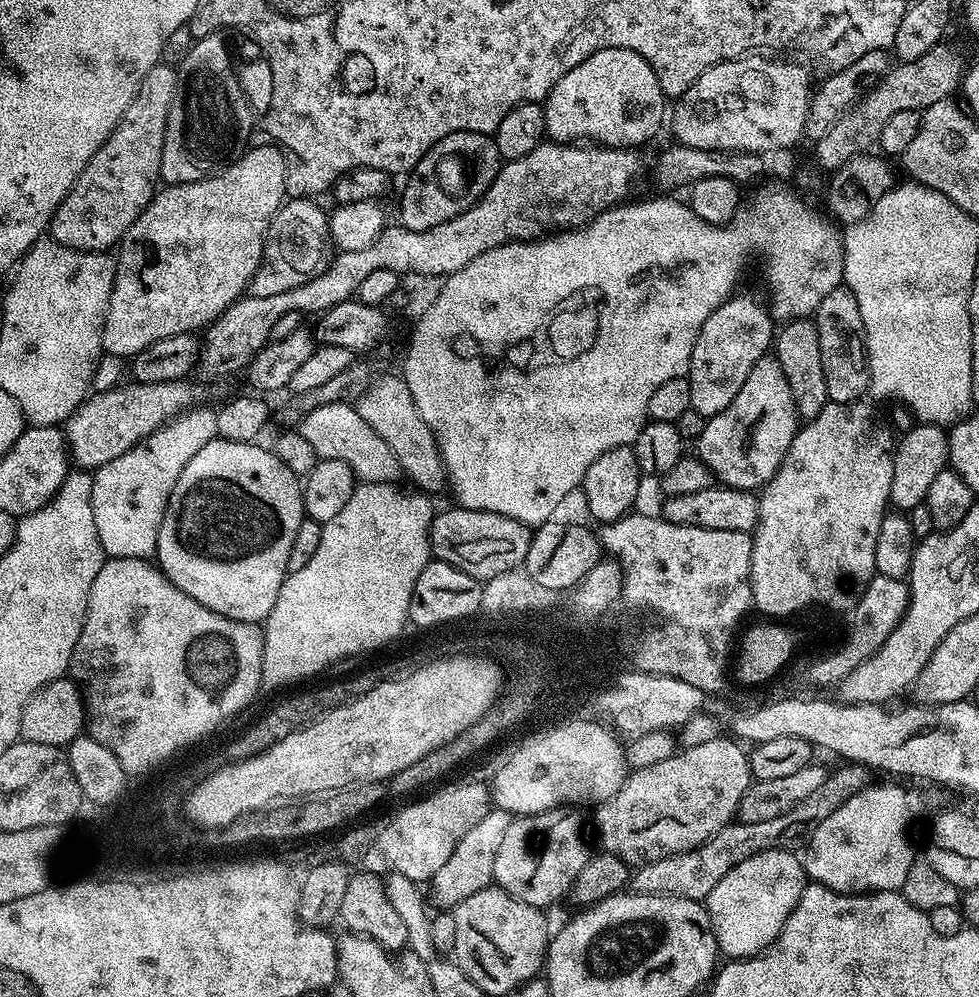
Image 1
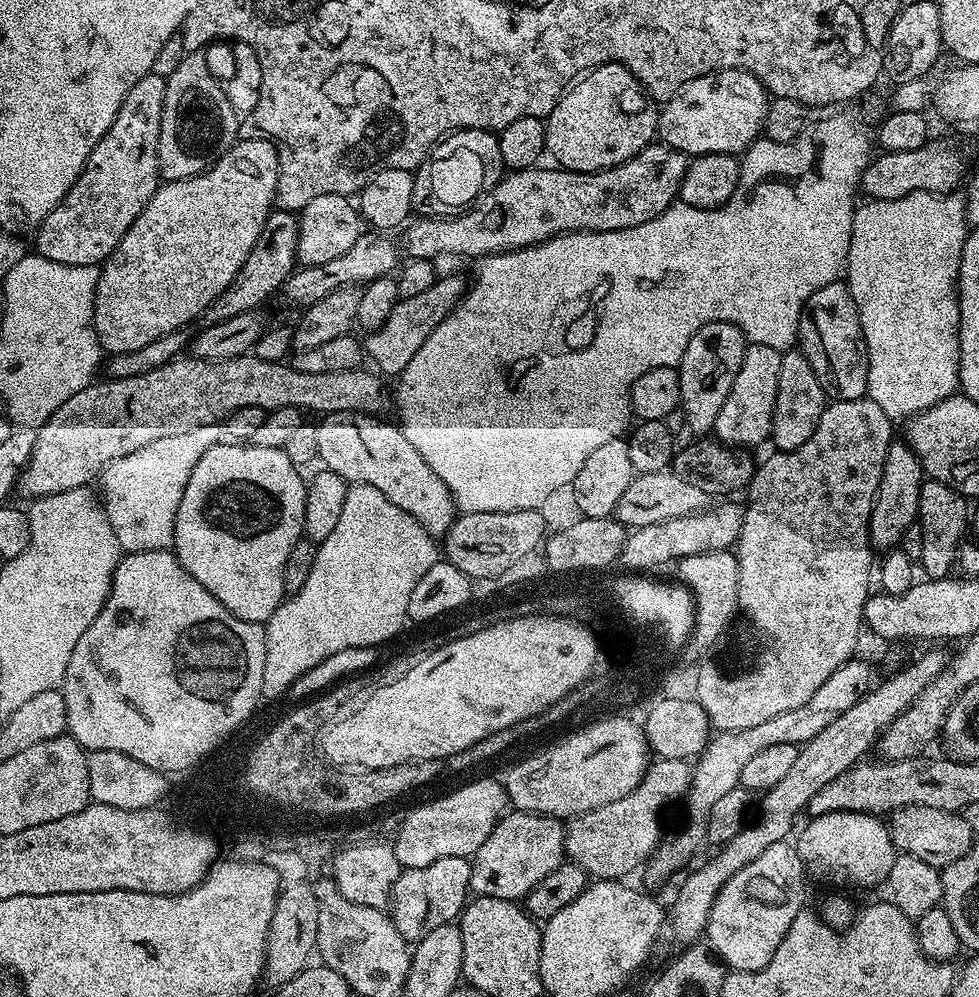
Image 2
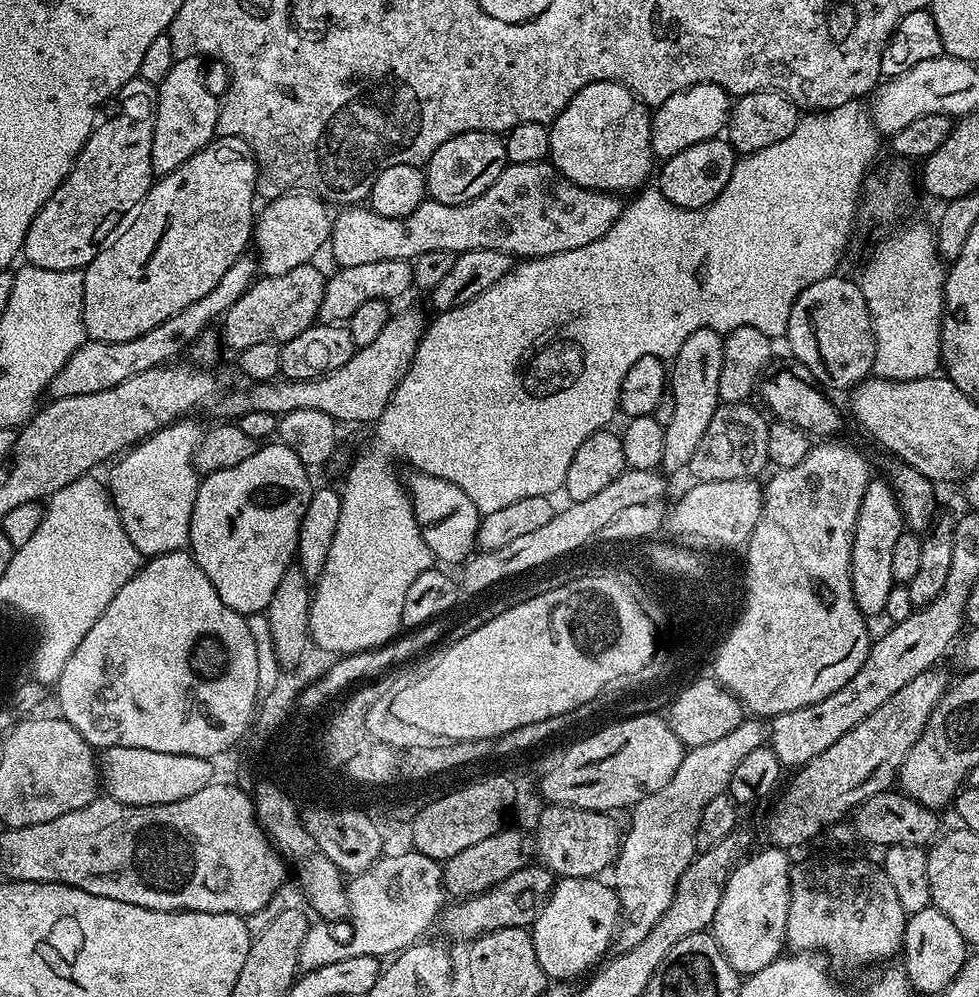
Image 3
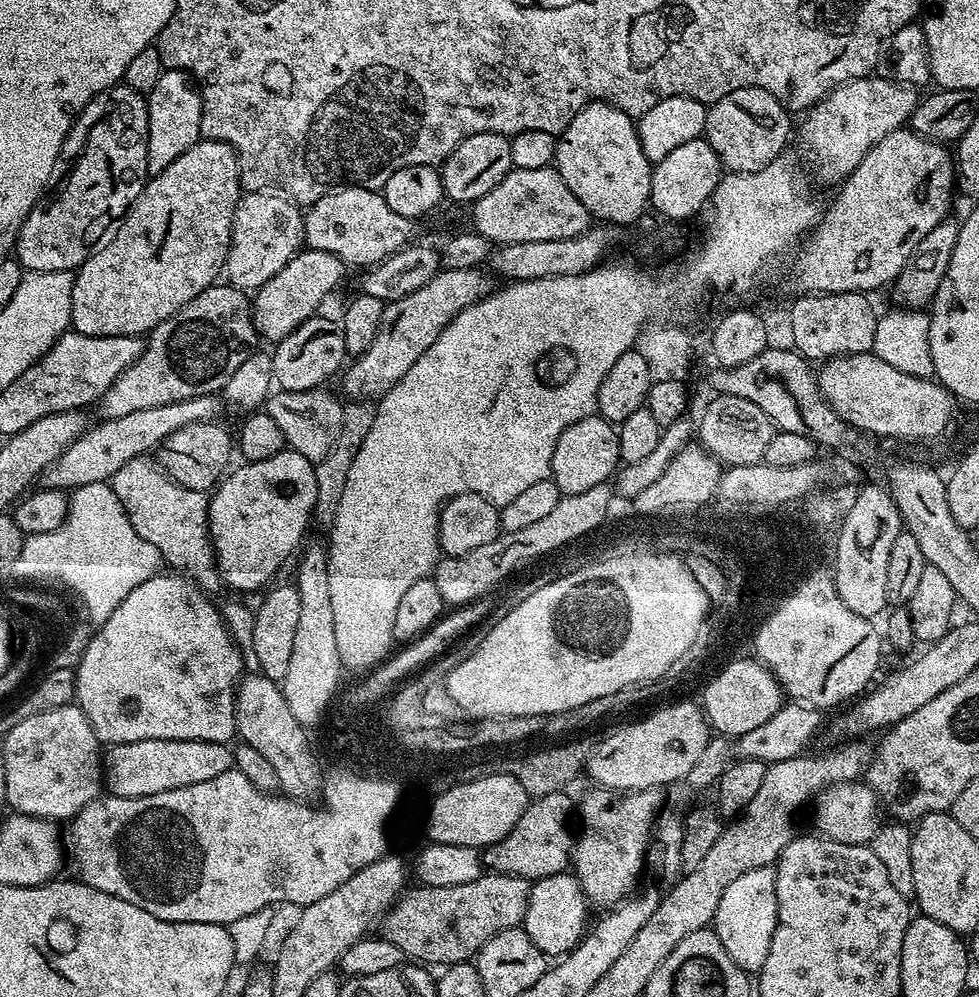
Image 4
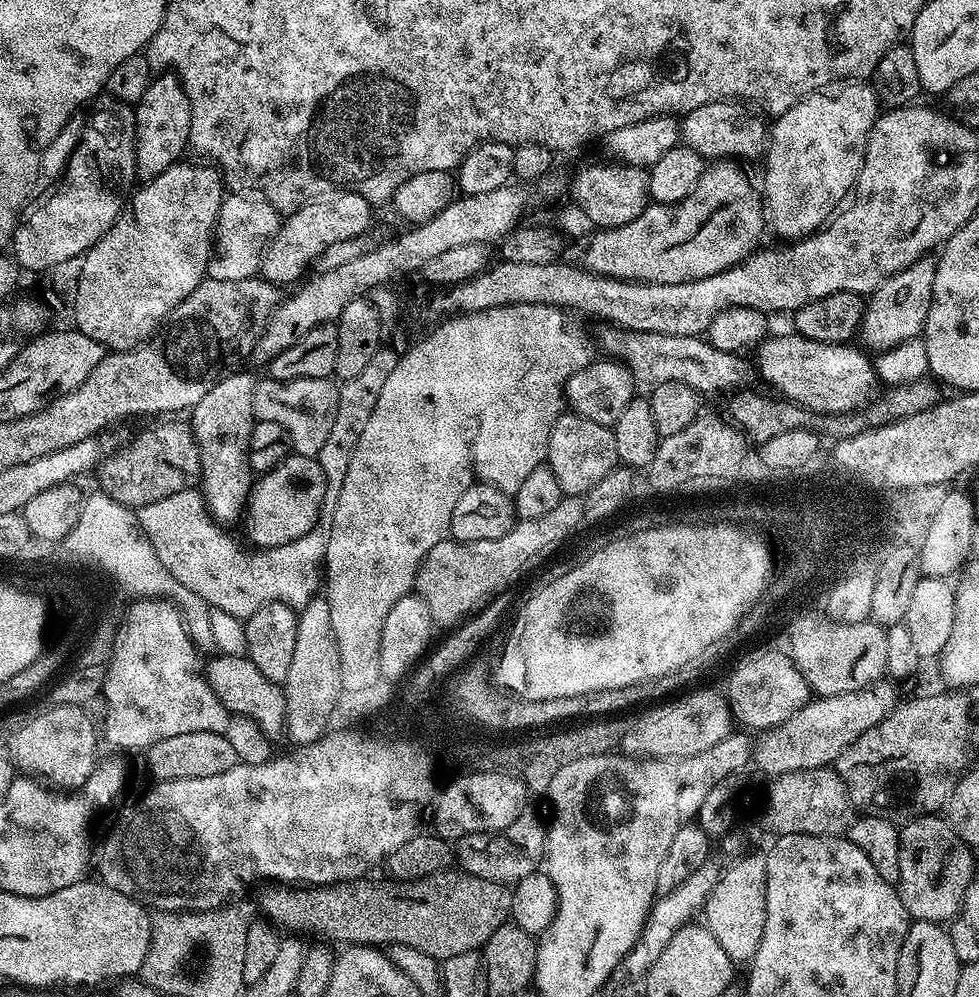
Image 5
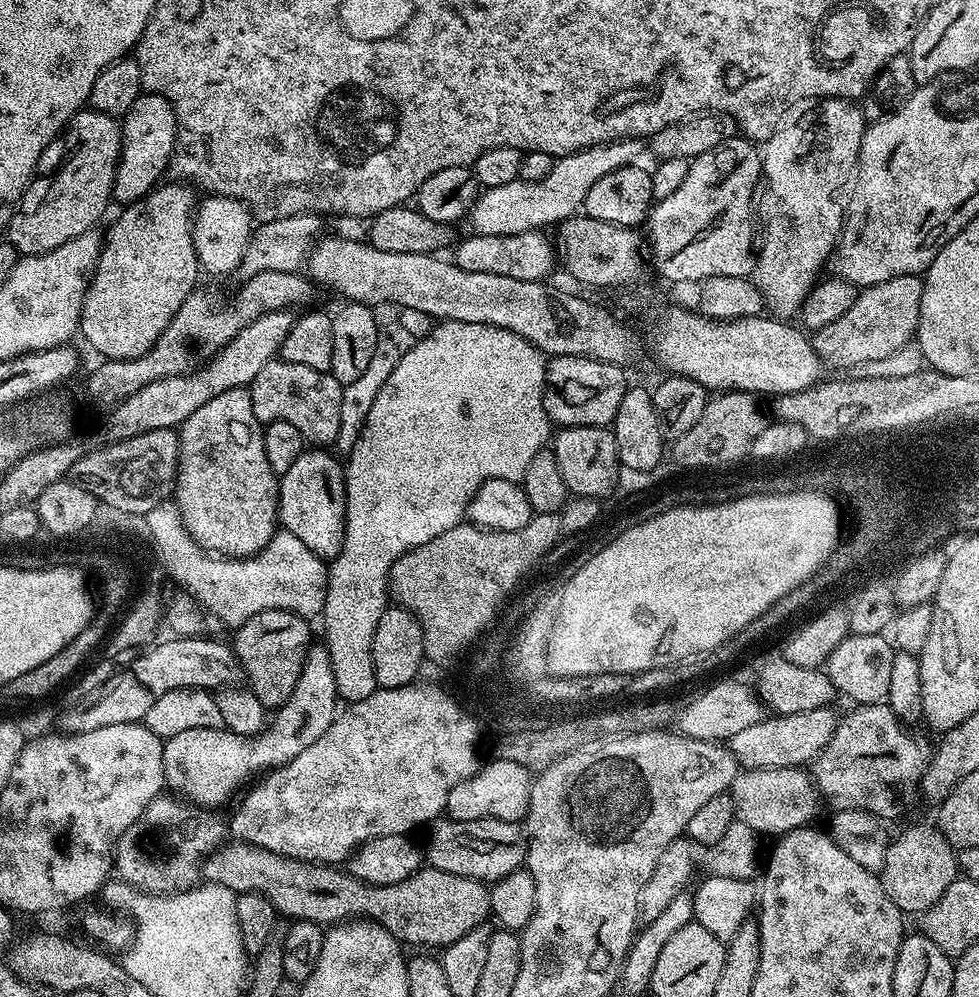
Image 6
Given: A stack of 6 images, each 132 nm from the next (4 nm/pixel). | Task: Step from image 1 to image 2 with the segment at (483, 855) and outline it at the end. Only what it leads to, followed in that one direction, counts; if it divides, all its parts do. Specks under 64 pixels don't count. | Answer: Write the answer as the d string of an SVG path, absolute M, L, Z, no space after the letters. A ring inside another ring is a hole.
M466 856L438 858L438 862L430 862L430 866L403 869L390 897L390 915L398 934L402 934L405 941L418 942L430 934L430 930L453 923L464 911L471 887L472 862Z

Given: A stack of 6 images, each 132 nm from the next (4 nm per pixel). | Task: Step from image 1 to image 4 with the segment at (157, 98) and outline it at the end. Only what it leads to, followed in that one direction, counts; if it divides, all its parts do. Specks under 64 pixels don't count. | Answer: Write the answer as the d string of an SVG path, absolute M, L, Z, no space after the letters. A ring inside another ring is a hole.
M117 86L111 89L112 109L105 114L104 120L100 120L88 132L88 141L84 144L84 149L80 152L80 157L76 160L76 165L68 172L68 177L64 180L64 185L60 188L57 196L49 195L47 199L36 205L30 210L29 216L24 220L24 224L20 227L20 233L16 239L14 249L15 259L19 260L21 268L30 272L72 272L86 262L86 258L91 256L105 240L109 239L110 233L117 227L118 222L123 221L128 214L128 209L132 207L132 203L142 194L145 184L148 183L150 177L148 174L148 102L141 93L132 92L126 86Z

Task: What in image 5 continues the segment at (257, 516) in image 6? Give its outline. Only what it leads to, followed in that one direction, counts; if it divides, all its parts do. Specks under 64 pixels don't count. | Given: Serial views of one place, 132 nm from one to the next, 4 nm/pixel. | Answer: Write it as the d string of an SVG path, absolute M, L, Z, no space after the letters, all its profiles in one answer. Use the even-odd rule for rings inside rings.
M240 370L233 371L232 375L224 376L219 380L214 390L210 390L210 394L205 394L202 402L198 402L190 412L192 433L195 434L196 445L200 448L199 483L202 485L204 503L212 513L212 519L224 526L234 523L239 516L241 519L245 515L254 489L250 453L252 451L252 425L254 423L252 411L254 410L256 382L255 375L251 376L250 373L240 372Z

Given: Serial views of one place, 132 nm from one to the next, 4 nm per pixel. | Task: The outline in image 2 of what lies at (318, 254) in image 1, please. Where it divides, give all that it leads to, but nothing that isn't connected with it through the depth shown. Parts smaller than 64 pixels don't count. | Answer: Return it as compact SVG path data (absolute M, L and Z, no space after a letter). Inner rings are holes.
M283 210L271 212L254 250L250 250L250 258L246 258L242 270L238 270L234 282L230 282L230 286L226 286L222 294L218 294L211 308L204 311L203 319L208 322L219 322L226 318L234 318L238 314L255 312L261 307L259 304L266 303L275 292L277 295L283 289L286 278L291 276L297 267L296 247L299 229L300 225L293 213Z

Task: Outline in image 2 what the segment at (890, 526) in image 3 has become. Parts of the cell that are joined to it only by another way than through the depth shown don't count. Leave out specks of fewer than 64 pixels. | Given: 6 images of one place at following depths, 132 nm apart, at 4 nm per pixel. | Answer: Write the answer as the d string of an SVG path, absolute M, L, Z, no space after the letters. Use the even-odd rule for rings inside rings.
M893 442L886 450L882 482L878 486L876 501L868 519L868 539L872 541L873 549L895 549L907 527L917 523L920 514L920 487L925 479L924 468L908 443Z

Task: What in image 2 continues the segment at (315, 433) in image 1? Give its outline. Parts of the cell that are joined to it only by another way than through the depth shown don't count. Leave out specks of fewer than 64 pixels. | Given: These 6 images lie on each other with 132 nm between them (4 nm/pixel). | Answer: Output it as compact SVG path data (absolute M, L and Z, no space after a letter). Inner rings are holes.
M330 412L323 417L324 421L316 424L318 430L318 460L327 471L338 474L343 480L347 480L349 485L369 484L374 486L374 490L382 490L398 510L406 510L416 520L421 529L424 528L432 536L443 538L447 536L450 526L455 522L458 515L456 503L452 501L450 490L430 466L426 466L426 458L410 446L406 434L401 432L395 423L387 424L372 414L362 412Z

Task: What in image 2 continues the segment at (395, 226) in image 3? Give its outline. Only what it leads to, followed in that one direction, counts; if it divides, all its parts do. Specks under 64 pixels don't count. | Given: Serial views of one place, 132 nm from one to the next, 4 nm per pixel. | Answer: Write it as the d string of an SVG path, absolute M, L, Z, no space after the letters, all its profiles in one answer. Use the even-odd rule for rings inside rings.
M653 142L617 168L597 172L569 172L567 168L559 166L518 168L509 171L475 204L455 216L413 219L407 225L408 233L404 236L404 244L402 240L402 248L414 260L435 261L436 256L460 255L483 258L497 256L500 252L510 252L513 248L529 248L531 244L541 244L552 236L561 236L567 232L609 232L642 226L642 222L658 218L671 204L677 203L682 178L686 178L689 163L690 158L686 153L674 150L669 144Z

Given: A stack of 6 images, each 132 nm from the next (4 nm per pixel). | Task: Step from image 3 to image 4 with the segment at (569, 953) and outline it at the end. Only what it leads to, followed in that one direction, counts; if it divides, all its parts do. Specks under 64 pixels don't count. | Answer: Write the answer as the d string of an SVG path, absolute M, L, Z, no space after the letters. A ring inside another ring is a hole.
M567 871L550 874L532 884L522 927L530 942L534 942L534 946L538 946L538 950L542 950L545 956L563 958L584 939L589 923L588 911L590 905L584 899L584 891L575 875Z

